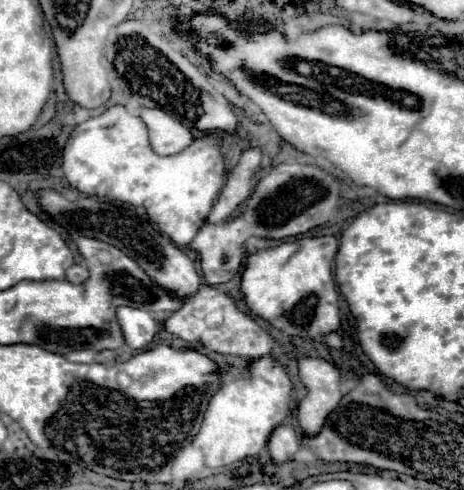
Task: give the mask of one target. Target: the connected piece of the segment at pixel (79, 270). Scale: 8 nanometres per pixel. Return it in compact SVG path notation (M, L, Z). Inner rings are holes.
M73 264L71 268L67 268L65 276L67 276L67 280L69 280L69 282L73 282L73 284L81 284L81 282L85 282L85 280L87 280L89 272L87 272L87 268L85 268L85 266Z

